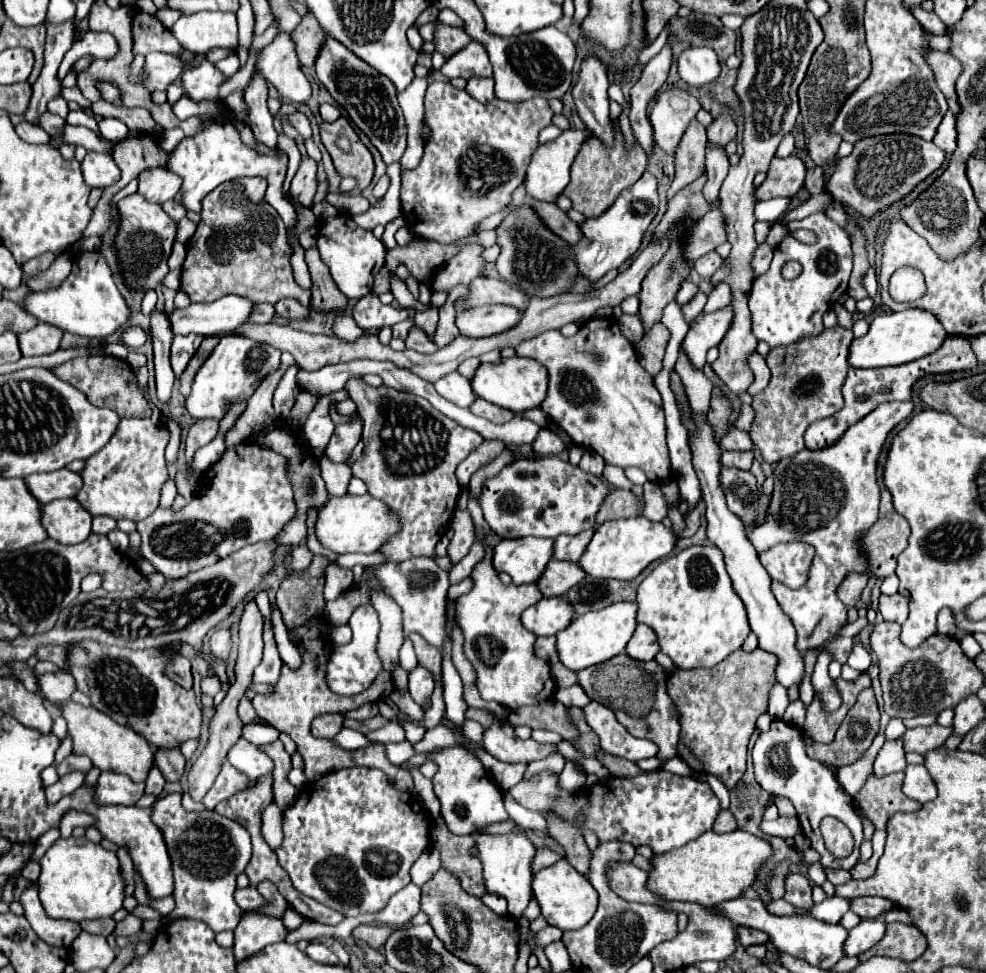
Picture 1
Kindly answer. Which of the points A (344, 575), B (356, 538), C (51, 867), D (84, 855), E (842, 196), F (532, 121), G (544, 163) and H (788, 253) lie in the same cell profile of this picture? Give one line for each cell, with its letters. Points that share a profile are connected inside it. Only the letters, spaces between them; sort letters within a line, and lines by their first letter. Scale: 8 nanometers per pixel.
A
B
C D
E
F
G
H

